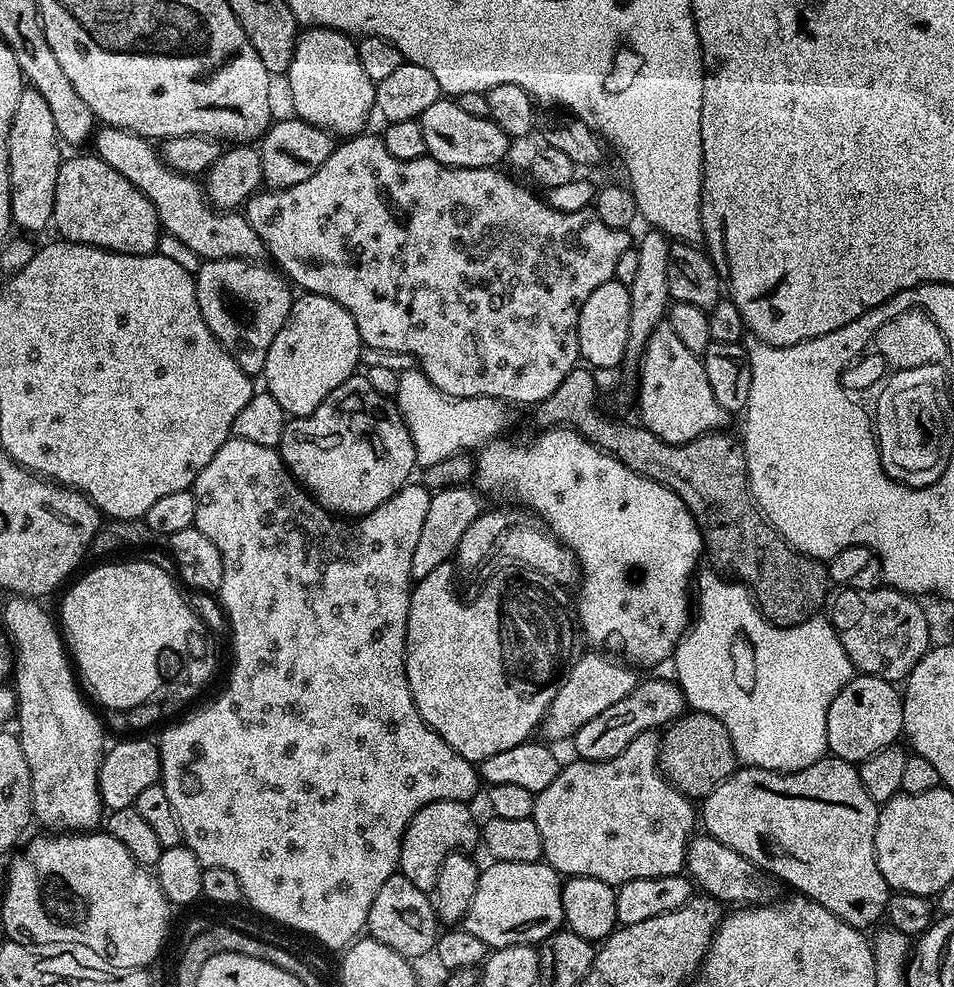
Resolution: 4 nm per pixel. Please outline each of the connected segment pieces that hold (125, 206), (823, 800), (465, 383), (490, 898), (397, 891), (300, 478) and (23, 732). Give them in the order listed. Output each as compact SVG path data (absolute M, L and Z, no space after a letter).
M95 154L89 156L72 156L61 163L58 170L58 182L54 186L54 210L52 224L60 231L63 239L73 244L89 244L95 248L105 248L111 252L134 254L135 256L150 256L156 252L156 247L162 235L160 219L146 194L138 190L114 166L102 162Z
M828 754L825 755L824 759L814 762L797 772L775 772L765 768L740 766L737 767L730 778L726 778L720 783L709 796L703 797L702 804L704 804L704 812L702 808L702 828L704 824L703 831L707 835L713 836L718 842L722 842L722 846L730 846L730 850L742 854L742 858L746 858L751 864L755 864L760 871L768 873L769 877L775 878L777 881L779 881L778 879L785 880L792 887L792 890L795 890L799 895L806 896L808 899L826 906L826 910L830 910L850 926L868 930L868 927L879 916L881 919L887 913L890 889L886 878L882 878L882 870L878 870L876 847L874 846L874 834L878 826L880 810L870 798L870 794L866 794L866 790L862 786L859 767L853 761L839 760L837 756Z
M361 134L358 136L349 136L343 142L337 143L332 149L330 158L326 158L326 162L322 162L322 166L318 166L318 170L314 174L310 174L310 178L306 178L306 182L298 182L289 188L279 190L261 190L255 196L248 199L246 205L246 215L250 226L254 226L254 230L258 234L258 238L262 238L264 243L264 251L270 257L271 263L297 289L303 290L305 293L313 292L314 294L322 294L326 298L334 298L334 302L338 302L338 306L346 306L346 310L350 310L350 314L354 318L354 322L358 326L358 334L363 347L376 347L378 350L400 351L402 354L413 355L416 359L419 371L426 374L426 378L430 378L430 382L434 382L434 386L438 386L438 390L442 390L451 396L458 398L478 398L479 396L493 396L495 400L502 400L509 405L529 404L535 406L543 402L546 398L550 398L550 394L554 394L554 390L558 390L558 386L562 386L562 378L566 378L566 374L570 374L570 370L577 367L580 360L580 347L578 346L578 314L580 307L586 302L586 298L590 298L590 294L594 294L594 290L598 290L598 286L602 286L607 280L613 279L616 275L616 263L618 258L622 258L622 254L627 248L633 247L634 236L632 240L632 232L623 228L611 228L606 226L606 222L602 222L602 218L598 218L598 214L591 207L582 210L574 210L573 212L563 212L557 208L552 208L548 204L547 199L535 196L531 192L531 187L523 188L516 180L511 180L508 176L496 172L495 167L490 168L451 168L445 164L439 164L437 160L431 156L423 156L422 158L414 158L410 162L402 162L402 158L394 158L394 154L390 154L390 150L386 150L383 139L379 135L368 136L369 134Z
M498 860L489 865L489 868L485 867L481 871L468 915L462 921L462 927L467 932L482 938L489 949L495 950L515 944L536 946L541 940L561 931L564 924L560 893L562 880L549 864Z
M399 874L386 878L382 890L378 890L378 898L374 898L374 906L370 906L366 932L371 939L382 942L382 946L390 946L390 950L398 950L403 956L417 958L427 952L429 955L436 947L438 935L433 897L418 890L410 878Z
M364 374L354 375L346 382L342 382L342 386L338 386L338 390L331 392L309 416L298 416L289 419L282 430L282 438L278 445L278 451L280 457L284 459L284 464L287 466L289 472L291 472L292 477L295 478L296 483L305 489L308 495L327 512L331 512L340 518L359 518L370 514L374 510L378 510L378 506L382 506L382 502L386 502L397 490L404 487L405 484L413 479L412 471L417 471L418 468L414 442L410 438L410 430L400 413L399 403L395 399L379 393L378 390L374 390L374 387L371 386Z
M15 594L7 597L4 604L3 631L10 634L14 649L14 687L16 689L16 716L20 720L18 735L22 754L30 766L32 783L32 814L35 823L45 824L48 830L92 830L102 820L98 774L104 758L104 728L92 713L93 705L80 697L81 685L77 673L70 663L65 641L57 621L48 617L46 609L35 599Z

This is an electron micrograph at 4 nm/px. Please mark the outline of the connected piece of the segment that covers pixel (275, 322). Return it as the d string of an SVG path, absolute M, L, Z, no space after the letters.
M234 258L205 260L200 265L200 271L194 276L198 306L202 310L202 318L206 318L206 326L210 326L210 330L216 335L220 345L231 354L234 362L238 362L240 369L253 378L263 373L270 342L278 338L278 330L282 330L282 326L291 316L294 307L294 292L289 281L275 267L265 264Z

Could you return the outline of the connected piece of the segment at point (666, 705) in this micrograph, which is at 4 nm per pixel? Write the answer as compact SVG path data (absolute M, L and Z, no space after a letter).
M641 679L636 688L630 690L626 698L622 698L622 702L614 702L614 706L602 710L598 718L590 718L590 722L586 722L586 726L576 731L570 741L571 747L576 747L575 755L582 760L609 760L626 750L626 746L630 746L630 742L634 742L638 734L663 729L684 715L684 691L679 684L668 680Z

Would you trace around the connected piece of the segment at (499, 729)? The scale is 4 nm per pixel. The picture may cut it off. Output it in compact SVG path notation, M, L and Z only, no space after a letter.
M451 563L430 570L426 578L415 581L408 603L404 665L410 694L418 714L462 758L483 762L502 750L510 750L533 739L532 731L541 727L552 702L550 694L539 694L533 699L522 698L512 692L508 676L500 669L500 639L496 636L496 615L475 612L467 599L456 597L456 584L452 581Z

